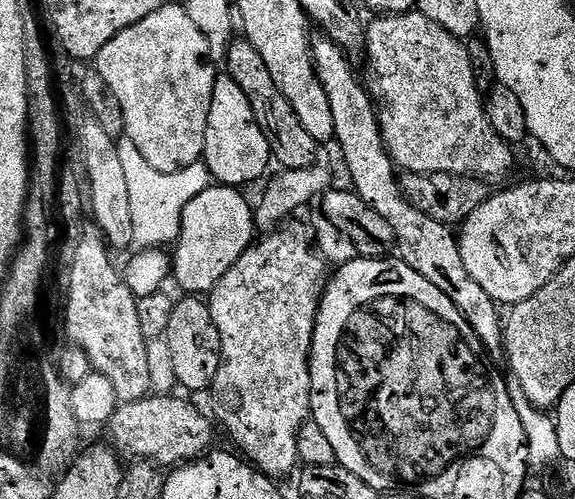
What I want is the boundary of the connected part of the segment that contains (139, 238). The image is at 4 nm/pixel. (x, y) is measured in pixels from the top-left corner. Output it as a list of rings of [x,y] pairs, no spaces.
[[[127,138],[119,141],[122,170],[126,170],[126,190],[130,190],[130,218],[132,239],[141,249],[163,249],[175,245],[180,238],[180,219],[186,206],[202,190],[213,183],[204,163],[192,164],[180,172],[166,173],[154,170]]]

